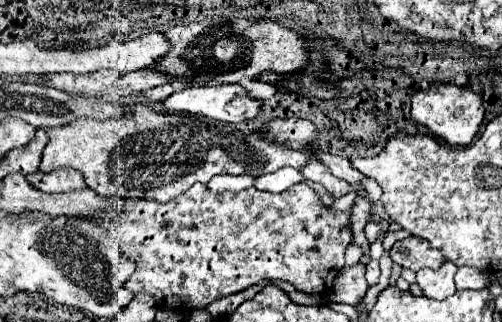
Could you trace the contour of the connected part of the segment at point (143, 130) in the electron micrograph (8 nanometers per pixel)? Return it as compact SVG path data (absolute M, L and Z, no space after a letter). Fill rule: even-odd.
M145 103L127 105L127 111L107 121L77 119L65 127L47 129L47 135L49 143L43 149L41 171L73 167L83 173L87 187L105 197L137 197L167 203L195 183L209 183L213 175L259 177L287 165L301 171L309 155L315 155L335 177L351 185L357 185L363 177L359 171L353 171L345 157L325 153L317 147L295 151L283 143L267 141L253 131L241 131L199 115L157 111Z

